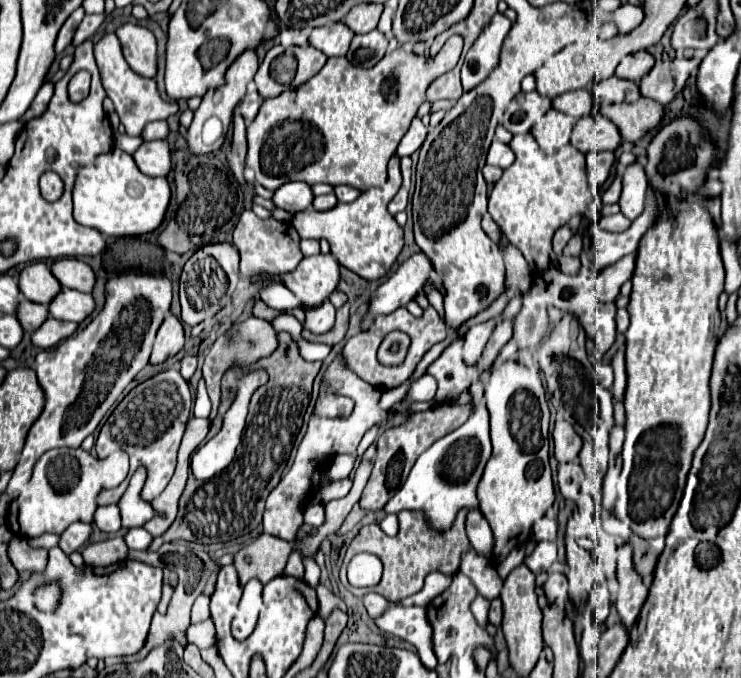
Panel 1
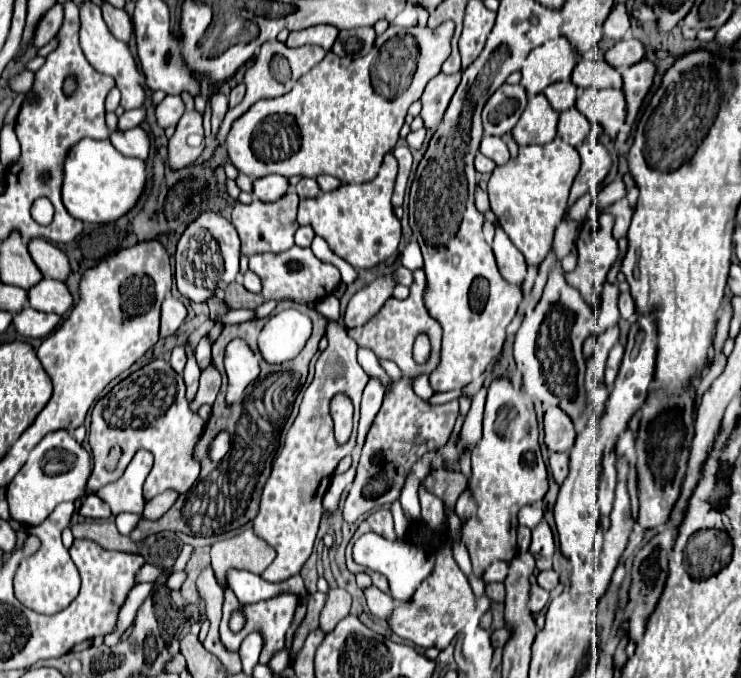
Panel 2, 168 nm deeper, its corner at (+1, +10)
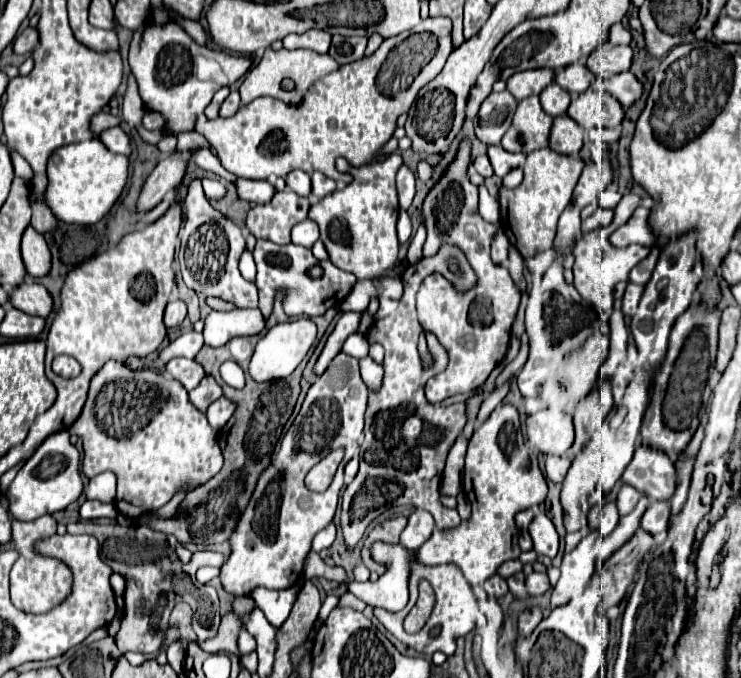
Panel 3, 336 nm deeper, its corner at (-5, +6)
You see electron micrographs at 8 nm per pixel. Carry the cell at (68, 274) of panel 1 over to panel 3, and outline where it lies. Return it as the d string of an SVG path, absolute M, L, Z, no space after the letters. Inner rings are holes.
M28 226L28 230L22 234L20 252L22 252L22 262L26 266L26 272L30 276L38 278L38 276L48 274L52 256L50 256L50 250L48 250L44 236L38 234L32 226Z

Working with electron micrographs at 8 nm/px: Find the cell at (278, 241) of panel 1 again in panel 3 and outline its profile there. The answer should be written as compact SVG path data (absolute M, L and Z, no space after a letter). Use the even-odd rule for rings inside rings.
M292 190L274 194L268 204L258 204L248 212L246 226L256 238L266 238L276 244L290 242L290 230L294 224L308 216L310 198L298 196Z

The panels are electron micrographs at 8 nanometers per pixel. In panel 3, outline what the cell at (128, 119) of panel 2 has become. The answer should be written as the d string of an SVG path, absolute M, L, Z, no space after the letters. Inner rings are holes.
M98 112L94 114L92 122L90 122L90 130L94 130L94 134L100 134L100 130L106 130L110 126L118 126L118 118L106 112Z

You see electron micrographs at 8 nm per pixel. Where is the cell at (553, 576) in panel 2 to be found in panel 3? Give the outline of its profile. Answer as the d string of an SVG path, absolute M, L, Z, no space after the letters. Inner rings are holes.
M532 572L526 576L526 592L530 596L540 596L546 590L550 590L550 582L548 582L547 574L540 574L540 572Z

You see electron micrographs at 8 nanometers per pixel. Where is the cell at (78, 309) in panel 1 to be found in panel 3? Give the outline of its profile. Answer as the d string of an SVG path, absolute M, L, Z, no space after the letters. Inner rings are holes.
M34 280L18 284L10 292L8 302L10 302L10 306L14 306L14 308L26 312L26 314L32 314L32 316L44 318L52 312L52 298L50 298L48 290Z

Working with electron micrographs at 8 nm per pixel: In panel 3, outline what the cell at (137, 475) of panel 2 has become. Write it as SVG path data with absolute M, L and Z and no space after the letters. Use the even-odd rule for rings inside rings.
M110 472L94 476L86 486L86 500L114 502L114 496L116 496L116 478Z

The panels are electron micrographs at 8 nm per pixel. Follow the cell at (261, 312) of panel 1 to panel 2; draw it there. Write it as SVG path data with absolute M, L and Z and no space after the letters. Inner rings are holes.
M234 282L226 294L224 294L224 300L230 308L258 308L260 304L264 304L266 300L260 298L260 294L252 294L244 288L242 282Z

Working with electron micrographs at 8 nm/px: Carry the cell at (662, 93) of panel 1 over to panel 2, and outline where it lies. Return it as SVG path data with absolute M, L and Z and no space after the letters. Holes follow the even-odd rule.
M642 60L634 66L620 70L624 80L624 94L628 102L628 118L636 118L640 112L640 106L650 92L656 76L656 66L650 60Z

